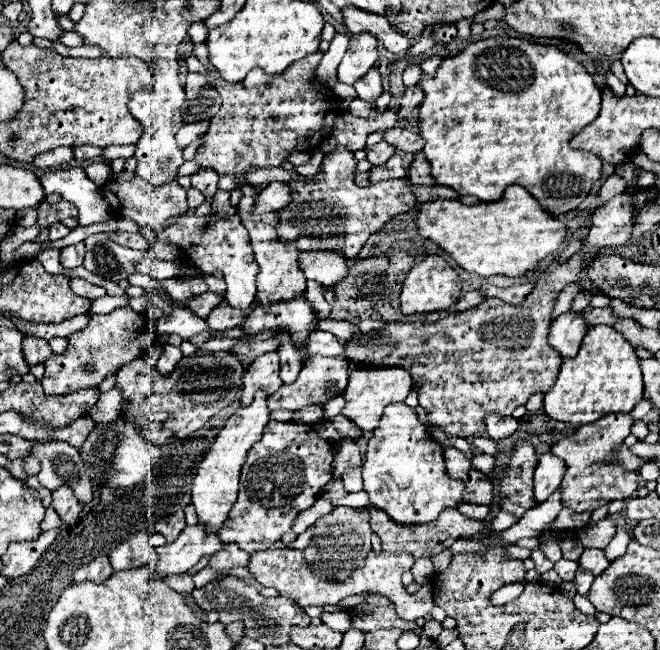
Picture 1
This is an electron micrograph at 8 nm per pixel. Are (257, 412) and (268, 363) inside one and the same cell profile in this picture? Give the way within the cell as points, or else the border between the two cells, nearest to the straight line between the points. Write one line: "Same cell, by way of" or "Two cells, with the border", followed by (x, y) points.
Two cells, with the border (239, 406), (250, 406), (253, 403), (256, 391), (265, 391), (268, 395)

